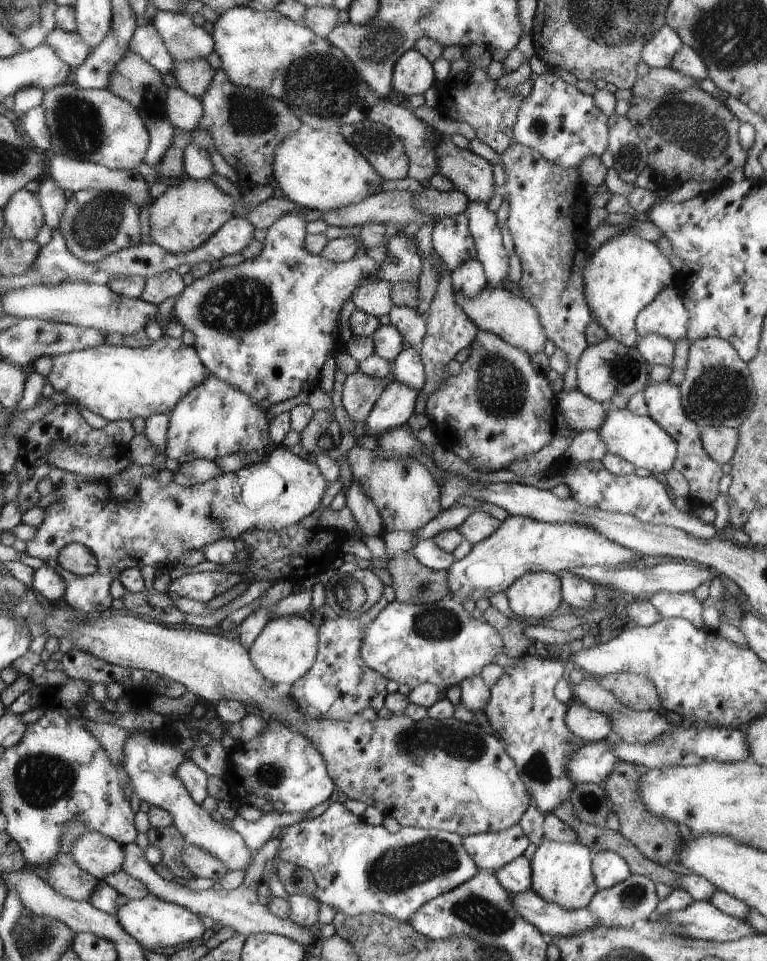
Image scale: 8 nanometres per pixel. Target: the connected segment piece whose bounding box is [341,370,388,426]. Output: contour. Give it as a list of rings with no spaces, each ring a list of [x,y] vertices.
[[[358,370],[349,374],[343,384],[342,406],[350,418],[360,426],[369,415],[369,409],[386,388],[386,377],[379,379]]]

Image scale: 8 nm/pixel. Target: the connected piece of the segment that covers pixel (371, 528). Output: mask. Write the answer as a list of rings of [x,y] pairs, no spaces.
[[[354,477],[347,489],[347,507],[353,514],[355,521],[364,534],[371,536],[382,536],[384,526],[376,506],[371,500],[364,496],[364,490],[361,489],[359,480]]]

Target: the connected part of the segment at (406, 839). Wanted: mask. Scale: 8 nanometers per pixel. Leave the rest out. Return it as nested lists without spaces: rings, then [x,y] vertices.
[[[332,802],[328,809],[320,816],[310,820],[301,820],[295,824],[282,828],[282,839],[278,844],[278,861],[281,864],[294,864],[299,867],[305,868],[312,873],[315,878],[317,891],[315,896],[319,900],[320,904],[333,906],[337,911],[345,912],[347,915],[354,916],[362,913],[382,913],[385,915],[394,916],[403,923],[408,923],[411,916],[414,913],[417,914],[418,909],[431,901],[433,898],[440,896],[442,893],[448,892],[461,884],[464,884],[467,880],[470,880],[476,873],[480,871],[477,864],[472,860],[472,857],[466,852],[464,845],[462,844],[463,837],[448,831],[441,831],[438,829],[421,829],[416,827],[402,827],[398,832],[390,832],[382,825],[372,825],[363,821],[362,817],[354,815],[346,807],[340,803]]]

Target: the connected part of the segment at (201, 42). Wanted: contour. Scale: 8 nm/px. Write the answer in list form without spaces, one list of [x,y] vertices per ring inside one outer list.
[[[157,11],[151,20],[175,61],[207,58],[214,50],[212,35],[196,26],[191,14]]]

